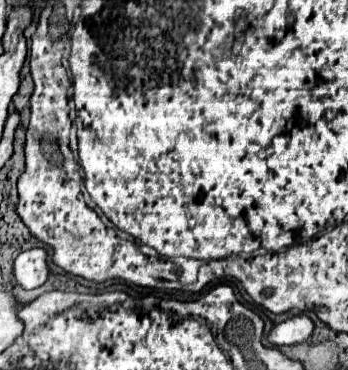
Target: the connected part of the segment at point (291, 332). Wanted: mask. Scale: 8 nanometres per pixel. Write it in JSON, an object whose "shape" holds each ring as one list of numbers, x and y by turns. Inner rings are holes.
{"shape":[[296,315,290,317,278,325,272,327,272,331,268,333,268,341,272,345,294,345,294,343,302,343,310,337,314,325,306,315]]}

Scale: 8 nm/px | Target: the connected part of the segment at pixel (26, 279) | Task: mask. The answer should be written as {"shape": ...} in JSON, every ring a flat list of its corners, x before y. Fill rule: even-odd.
{"shape":[[28,249,22,251,14,261,14,277,22,289,40,287,50,275,46,267,46,251,44,249]]}

